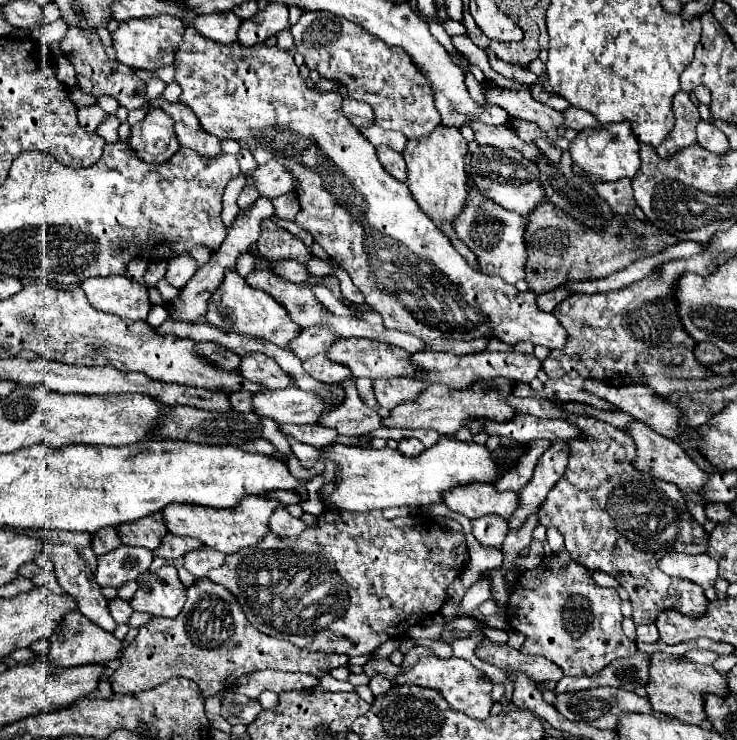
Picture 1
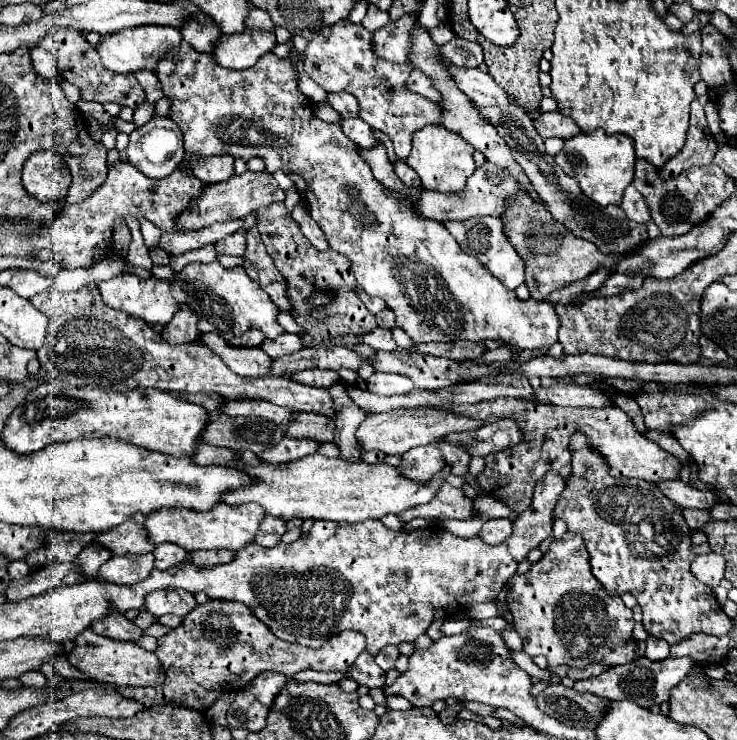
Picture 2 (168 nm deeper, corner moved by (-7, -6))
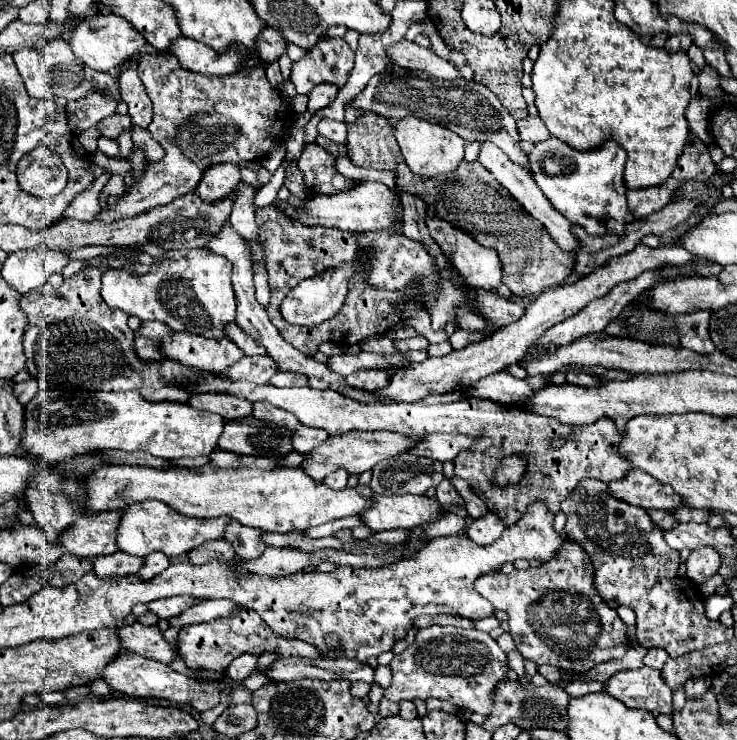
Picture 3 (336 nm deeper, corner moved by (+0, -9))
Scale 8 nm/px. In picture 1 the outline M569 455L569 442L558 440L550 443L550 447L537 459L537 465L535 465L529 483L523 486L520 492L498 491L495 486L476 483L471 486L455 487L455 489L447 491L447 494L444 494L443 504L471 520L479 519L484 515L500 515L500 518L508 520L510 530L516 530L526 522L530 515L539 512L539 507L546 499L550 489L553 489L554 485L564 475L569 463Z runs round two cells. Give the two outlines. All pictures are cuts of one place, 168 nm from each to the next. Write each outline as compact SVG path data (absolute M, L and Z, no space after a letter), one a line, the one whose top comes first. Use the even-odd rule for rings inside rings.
M561 440L550 443L550 447L540 455L529 483L519 492L520 507L514 517L508 520L510 530L521 527L530 515L539 512L539 507L550 489L553 489L564 475L569 463L569 455L569 442Z
M476 483L447 491L443 504L471 520L490 514L510 520L516 510L519 510L520 496L517 491L503 492L498 491L495 486Z

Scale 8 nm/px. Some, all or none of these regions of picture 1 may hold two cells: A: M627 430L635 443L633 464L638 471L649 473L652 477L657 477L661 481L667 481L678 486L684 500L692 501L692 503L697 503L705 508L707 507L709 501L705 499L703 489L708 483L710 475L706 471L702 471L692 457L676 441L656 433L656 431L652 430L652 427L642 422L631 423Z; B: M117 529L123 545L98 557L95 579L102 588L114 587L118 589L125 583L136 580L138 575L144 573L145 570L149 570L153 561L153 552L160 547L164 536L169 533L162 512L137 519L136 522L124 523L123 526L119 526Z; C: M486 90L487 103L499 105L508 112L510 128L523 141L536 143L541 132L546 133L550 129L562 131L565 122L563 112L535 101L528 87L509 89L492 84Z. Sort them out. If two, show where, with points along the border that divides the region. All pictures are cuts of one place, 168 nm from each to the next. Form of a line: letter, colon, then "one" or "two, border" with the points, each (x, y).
A: one
B: two, border (123, 545), (143, 546), (152, 552)
C: two, border (510, 119), (515, 117), (531, 121), (541, 131)

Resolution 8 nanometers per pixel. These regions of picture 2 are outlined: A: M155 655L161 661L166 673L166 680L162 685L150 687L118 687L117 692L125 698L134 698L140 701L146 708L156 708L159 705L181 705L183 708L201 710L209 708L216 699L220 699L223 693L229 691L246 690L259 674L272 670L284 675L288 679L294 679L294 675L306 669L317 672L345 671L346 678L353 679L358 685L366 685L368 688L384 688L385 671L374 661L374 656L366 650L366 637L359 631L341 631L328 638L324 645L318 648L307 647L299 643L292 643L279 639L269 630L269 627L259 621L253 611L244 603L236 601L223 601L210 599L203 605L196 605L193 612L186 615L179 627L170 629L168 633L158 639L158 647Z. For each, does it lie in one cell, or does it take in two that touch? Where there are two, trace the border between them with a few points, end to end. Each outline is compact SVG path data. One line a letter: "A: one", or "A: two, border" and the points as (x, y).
A: two, border (366, 650), (354, 660), (343, 670)

